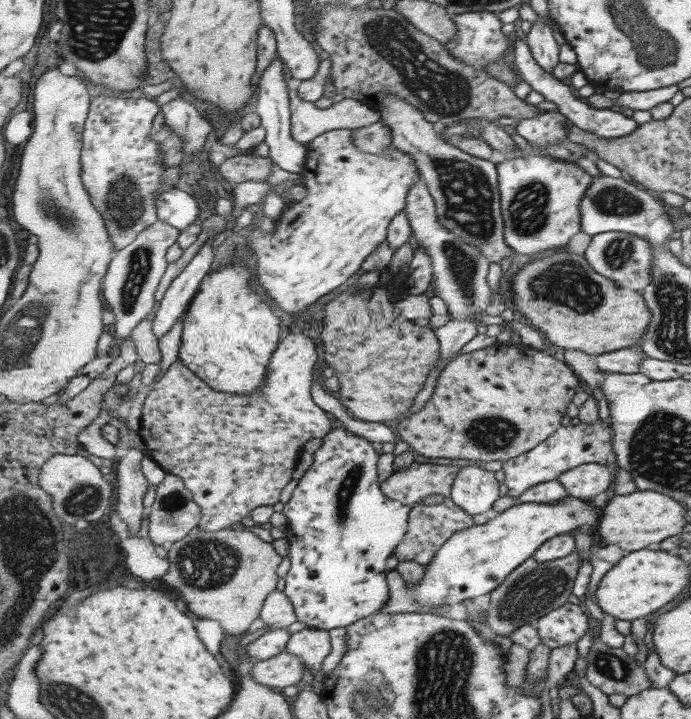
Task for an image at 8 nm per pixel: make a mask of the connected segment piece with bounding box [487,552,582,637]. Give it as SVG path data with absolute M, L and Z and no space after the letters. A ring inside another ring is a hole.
M577 552L565 558L553 560L551 562L539 562L533 557L525 561L523 565L513 570L513 572L501 583L491 594L491 608L488 612L487 622L493 633L511 637L514 630L524 624L535 624L541 617L549 614L549 611L563 606L569 600L569 594L574 594L574 584L579 571L581 570L582 559Z

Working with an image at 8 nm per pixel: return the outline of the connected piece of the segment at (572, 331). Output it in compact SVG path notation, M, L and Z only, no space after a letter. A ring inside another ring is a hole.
M569 250L557 251L552 255L543 257L527 263L520 271L516 272L516 275L511 279L511 290L515 293L516 303L515 306L521 315L525 316L529 322L535 325L540 333L544 333L546 338L556 346L560 346L563 349L582 350L593 355L607 354L621 350L627 347L633 347L639 345L642 338L646 335L648 325L652 322L652 311L648 309L648 304L644 299L644 295L640 291L633 289L621 288L613 279L607 278L604 274L599 274L594 268L592 263L588 261L586 255L573 254Z

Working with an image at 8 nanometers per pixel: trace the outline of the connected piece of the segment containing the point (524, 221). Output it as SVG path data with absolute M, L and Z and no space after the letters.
M537 156L500 158L497 167L508 246L514 252L529 256L568 246L571 238L583 229L581 203L593 185L593 175L588 174L580 162Z

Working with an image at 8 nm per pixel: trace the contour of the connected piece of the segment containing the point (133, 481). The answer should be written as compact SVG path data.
M131 447L121 460L117 460L116 466L117 511L132 538L137 538L146 513L144 498L150 484L141 470L141 460L145 457L142 450Z

